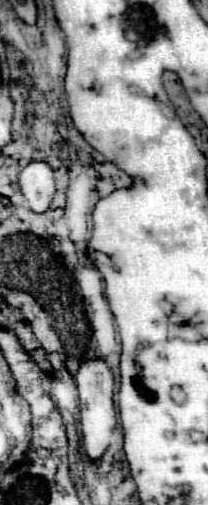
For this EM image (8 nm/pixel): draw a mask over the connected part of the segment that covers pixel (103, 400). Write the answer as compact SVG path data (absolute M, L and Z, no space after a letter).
M95 359L95 361L85 361L79 367L75 381L79 389L79 399L81 399L81 431L83 431L81 445L85 449L87 459L97 463L109 449L111 433L117 423L117 413L113 405L113 375L103 361Z

